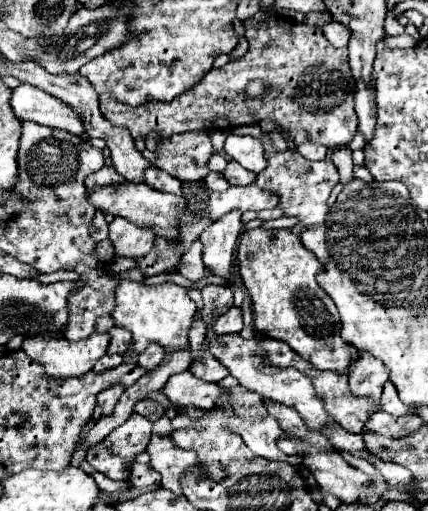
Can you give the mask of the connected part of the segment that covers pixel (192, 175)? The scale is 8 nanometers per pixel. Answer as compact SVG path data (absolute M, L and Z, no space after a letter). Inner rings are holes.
M188 131L158 141L154 167L168 171L184 183L198 183L208 175L212 143L204 131Z

